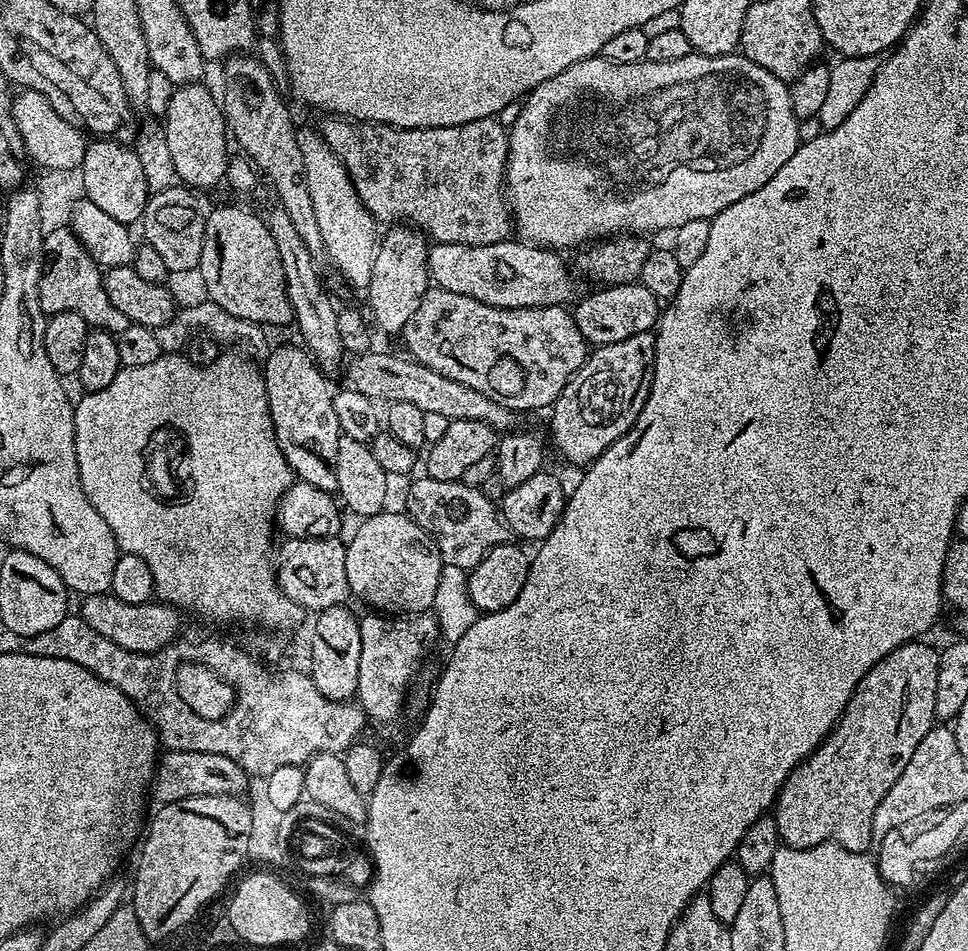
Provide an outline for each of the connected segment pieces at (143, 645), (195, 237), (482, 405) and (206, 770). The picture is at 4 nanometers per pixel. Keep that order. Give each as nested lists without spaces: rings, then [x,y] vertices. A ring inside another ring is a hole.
[[[109,591],[84,596],[81,601],[78,615],[87,622],[90,630],[98,630],[102,638],[110,638],[110,642],[122,646],[124,650],[157,652],[181,635],[179,607],[171,608],[168,604],[156,604],[157,602],[146,604],[122,602],[122,598],[114,598]]]
[[[177,184],[166,190],[153,193],[144,207],[140,227],[145,243],[161,255],[169,272],[192,270],[199,267],[202,254],[202,238],[205,237],[205,211],[202,210],[197,193]]]
[[[369,350],[353,355],[346,364],[347,383],[362,394],[372,397],[373,400],[410,402],[418,406],[418,410],[430,414],[442,414],[449,420],[481,420],[489,424],[497,434],[507,434],[517,427],[517,412],[513,408],[494,402],[494,398],[486,398],[482,390],[474,390],[474,386],[454,382],[454,378],[446,378],[440,372],[430,370],[407,355],[395,356],[392,352],[376,351]]]
[[[168,750],[156,761],[150,796],[151,799],[156,799],[157,805],[182,802],[182,798],[187,796],[240,796],[247,790],[248,783],[248,773],[242,770],[242,766],[238,766],[238,762],[230,762],[226,754],[206,754],[198,750]]]

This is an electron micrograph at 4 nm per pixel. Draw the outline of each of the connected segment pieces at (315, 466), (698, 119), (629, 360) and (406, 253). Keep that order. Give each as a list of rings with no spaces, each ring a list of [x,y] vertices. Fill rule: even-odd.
[[[284,344],[262,363],[266,398],[274,434],[296,480],[305,480],[330,493],[336,492],[336,458],[342,435],[334,414],[334,387],[303,347]]]
[[[693,54],[686,58],[677,58],[675,62],[654,62],[645,58],[637,64],[615,64],[598,55],[582,62],[574,62],[574,66],[566,66],[562,74],[554,74],[554,78],[542,82],[533,92],[528,93],[519,105],[521,108],[516,121],[510,124],[506,199],[510,205],[515,231],[525,241],[553,250],[565,250],[564,248],[579,249],[589,242],[616,238],[621,234],[649,234],[648,232],[660,232],[663,228],[675,230],[686,222],[711,220],[713,216],[726,210],[726,206],[734,206],[734,202],[746,198],[746,194],[754,194],[759,188],[766,186],[766,182],[770,182],[770,178],[774,178],[774,174],[778,174],[778,170],[782,170],[786,162],[790,162],[796,148],[802,143],[802,124],[791,108],[788,91],[789,85],[785,81],[770,74],[770,70],[762,70],[762,66],[745,60],[740,54]]]
[[[655,331],[633,334],[630,338],[622,338],[622,342],[593,347],[583,366],[572,375],[570,382],[566,382],[562,394],[556,403],[551,405],[553,446],[572,464],[587,466],[597,460],[610,445],[629,432],[638,414],[642,414],[642,406],[646,406],[646,398],[650,394],[655,361]]]
[[[392,226],[385,232],[388,233],[385,236],[383,233],[376,245],[373,274],[366,289],[369,308],[367,311],[377,329],[380,327],[384,332],[400,334],[403,333],[406,322],[410,322],[414,310],[418,310],[418,302],[422,302],[430,287],[428,275],[430,241],[415,226]]]

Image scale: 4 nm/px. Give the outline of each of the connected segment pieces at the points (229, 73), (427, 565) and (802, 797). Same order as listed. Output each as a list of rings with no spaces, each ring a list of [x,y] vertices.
[[[236,54],[229,57],[226,66],[226,88],[221,97],[225,121],[233,141],[238,142],[243,155],[273,183],[279,207],[286,210],[290,222],[297,228],[310,256],[322,262],[327,252],[316,221],[312,200],[303,174],[303,158],[298,146],[296,125],[290,121],[289,105],[273,84],[273,78],[254,56]]]
[[[385,510],[365,517],[361,524],[361,531],[356,531],[345,545],[349,593],[386,614],[419,615],[429,611],[444,571],[434,540],[401,511]]]
[[[911,640],[908,644],[898,646],[890,654],[886,654],[886,658],[882,658],[882,662],[878,662],[873,666],[866,674],[866,678],[862,678],[862,682],[858,682],[858,686],[854,690],[854,694],[850,698],[843,716],[832,727],[832,733],[788,775],[786,782],[780,787],[779,794],[776,795],[774,805],[776,825],[778,826],[778,834],[780,835],[780,842],[783,847],[809,848],[810,846],[818,846],[819,844],[837,844],[851,852],[863,853],[869,851],[868,847],[873,847],[872,827],[874,826],[874,810],[878,810],[878,802],[882,802],[882,798],[886,798],[890,786],[894,786],[894,782],[898,782],[898,778],[902,774],[902,770],[906,770],[906,765],[909,764],[914,750],[918,750],[918,742],[922,742],[922,738],[926,738],[928,731],[937,723],[936,711],[934,710],[934,697],[938,695],[940,654],[935,647],[932,649],[930,645],[924,643],[920,640]]]

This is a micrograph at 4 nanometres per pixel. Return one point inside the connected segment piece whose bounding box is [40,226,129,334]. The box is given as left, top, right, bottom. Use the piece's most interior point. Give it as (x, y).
(78, 287)

